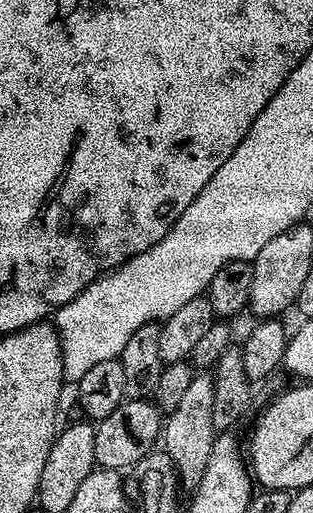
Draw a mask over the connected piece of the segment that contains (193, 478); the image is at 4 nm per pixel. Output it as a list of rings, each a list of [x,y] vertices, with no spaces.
[[[193,374],[186,393],[182,393],[182,401],[178,401],[173,411],[167,412],[162,423],[162,449],[172,458],[177,476],[188,489],[195,489],[200,484],[202,473],[210,461],[212,441],[218,435],[214,429],[215,384],[216,380],[211,374]]]

